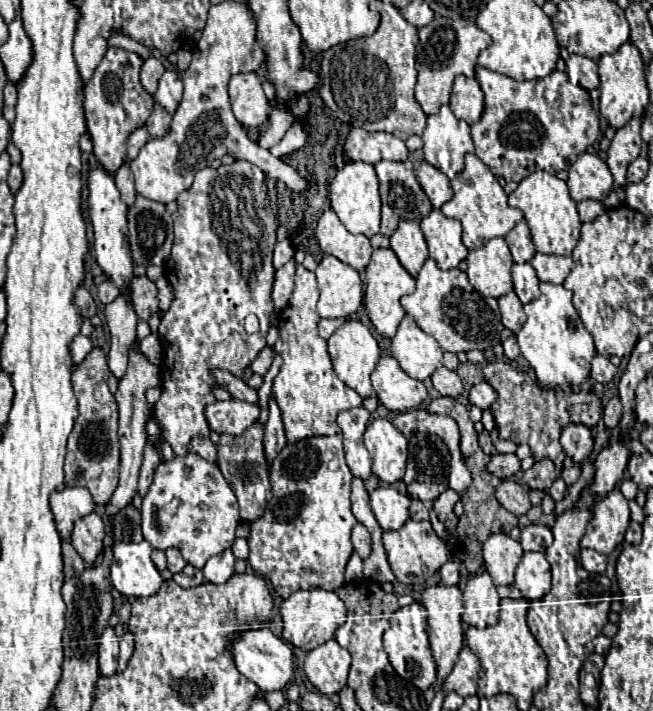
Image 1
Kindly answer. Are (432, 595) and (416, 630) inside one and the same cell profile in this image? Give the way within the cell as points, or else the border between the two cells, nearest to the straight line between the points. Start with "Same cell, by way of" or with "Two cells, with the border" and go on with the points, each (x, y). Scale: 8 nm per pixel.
Two cells, with the border (419, 601), (426, 608), (427, 611), (427, 634), (429, 637), (432, 655), (434, 656), (434, 661), (437, 665), (437, 685)

